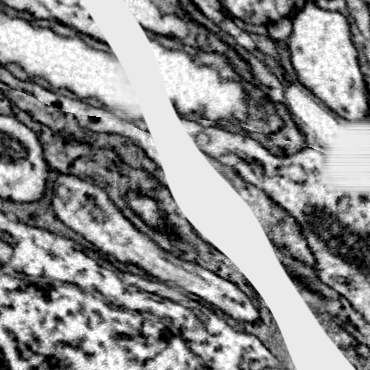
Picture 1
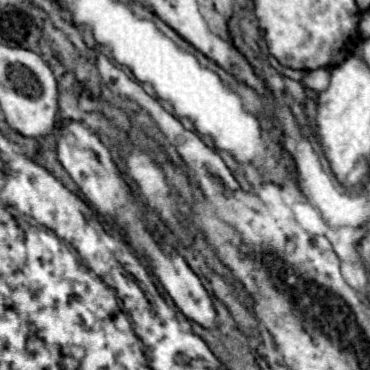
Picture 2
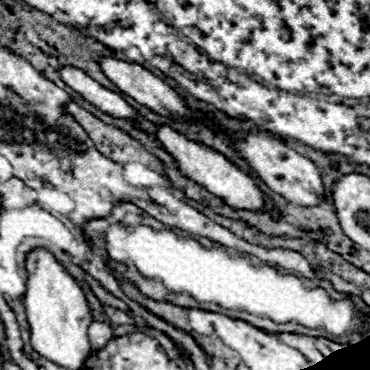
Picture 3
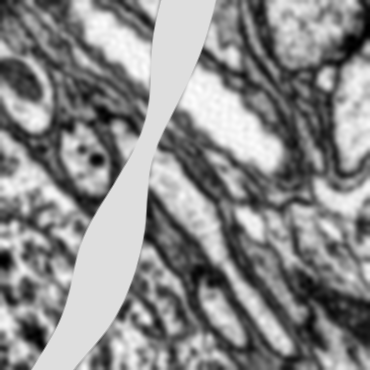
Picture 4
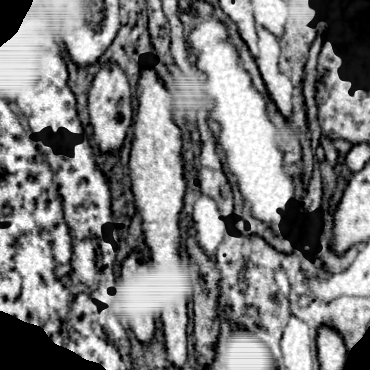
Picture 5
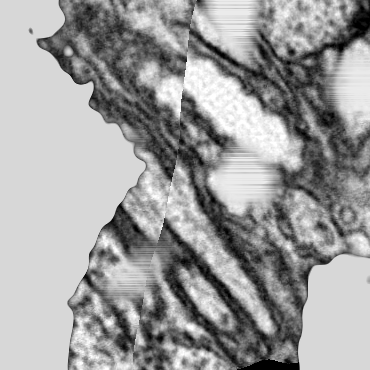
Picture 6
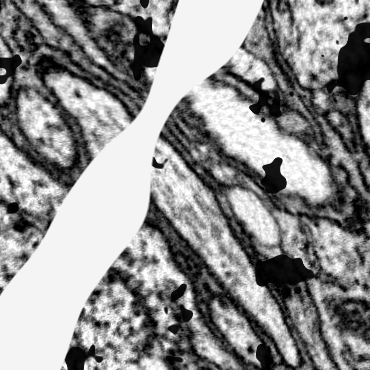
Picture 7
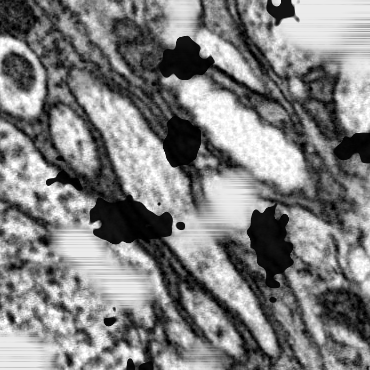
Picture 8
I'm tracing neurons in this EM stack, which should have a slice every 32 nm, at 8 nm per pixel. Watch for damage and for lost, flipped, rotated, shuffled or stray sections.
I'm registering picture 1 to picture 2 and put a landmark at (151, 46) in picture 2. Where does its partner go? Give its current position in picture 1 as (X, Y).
(83, 62)

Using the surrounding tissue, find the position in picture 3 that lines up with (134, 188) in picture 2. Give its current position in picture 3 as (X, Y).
(231, 163)

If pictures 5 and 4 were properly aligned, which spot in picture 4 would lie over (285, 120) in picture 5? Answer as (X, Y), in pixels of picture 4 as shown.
(247, 81)

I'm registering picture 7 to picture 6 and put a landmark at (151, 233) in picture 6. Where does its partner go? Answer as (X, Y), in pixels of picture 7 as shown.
(193, 239)

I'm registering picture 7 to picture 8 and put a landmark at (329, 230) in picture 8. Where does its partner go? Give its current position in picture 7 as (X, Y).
(356, 243)

